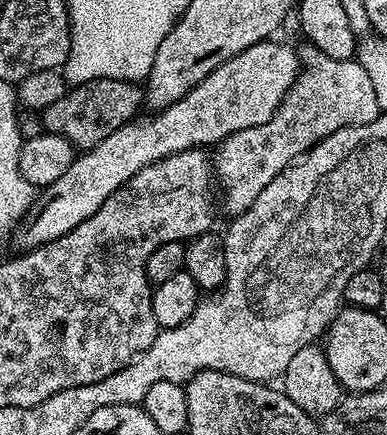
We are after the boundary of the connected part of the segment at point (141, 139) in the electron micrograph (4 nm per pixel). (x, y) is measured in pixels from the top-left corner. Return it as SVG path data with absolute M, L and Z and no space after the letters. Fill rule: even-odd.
M277 40L260 41L247 47L247 51L239 51L239 55L215 67L215 71L211 71L211 75L207 75L207 79L200 81L194 89L187 91L183 99L171 103L166 109L150 112L148 114L150 117L143 118L141 122L138 120L136 123L119 127L119 131L111 131L111 135L107 135L103 143L74 156L71 167L67 167L67 171L59 175L55 183L44 186L42 193L45 194L42 197L40 194L39 204L36 206L37 214L35 214L35 209L32 216L28 218L29 226L25 230L24 228L20 230L21 241L25 244L24 248L31 250L39 245L51 243L67 235L67 231L79 227L83 219L91 219L91 215L95 215L95 211L99 211L99 207L107 203L109 196L119 187L123 187L123 183L130 181L139 171L143 171L143 167L188 149L214 146L224 137L230 137L235 131L255 127L259 123L267 123L267 119L271 119L271 115L275 115L275 111L283 103L287 91L295 83L302 66L298 50L296 48L293 50L291 46Z

